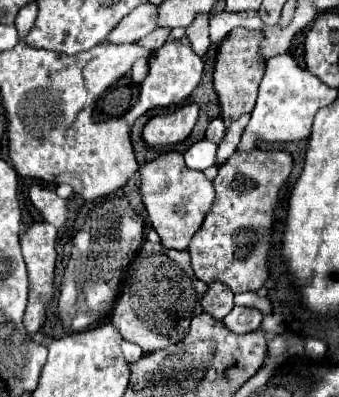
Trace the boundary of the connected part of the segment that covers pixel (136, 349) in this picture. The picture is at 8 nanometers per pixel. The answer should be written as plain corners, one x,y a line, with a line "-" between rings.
124,340
124,344
122,344
122,350
124,350
124,358
126,358
128,364
132,364
132,362
136,362
138,358
144,356
144,352
142,352
140,346
134,346
134,344
126,342
126,340

